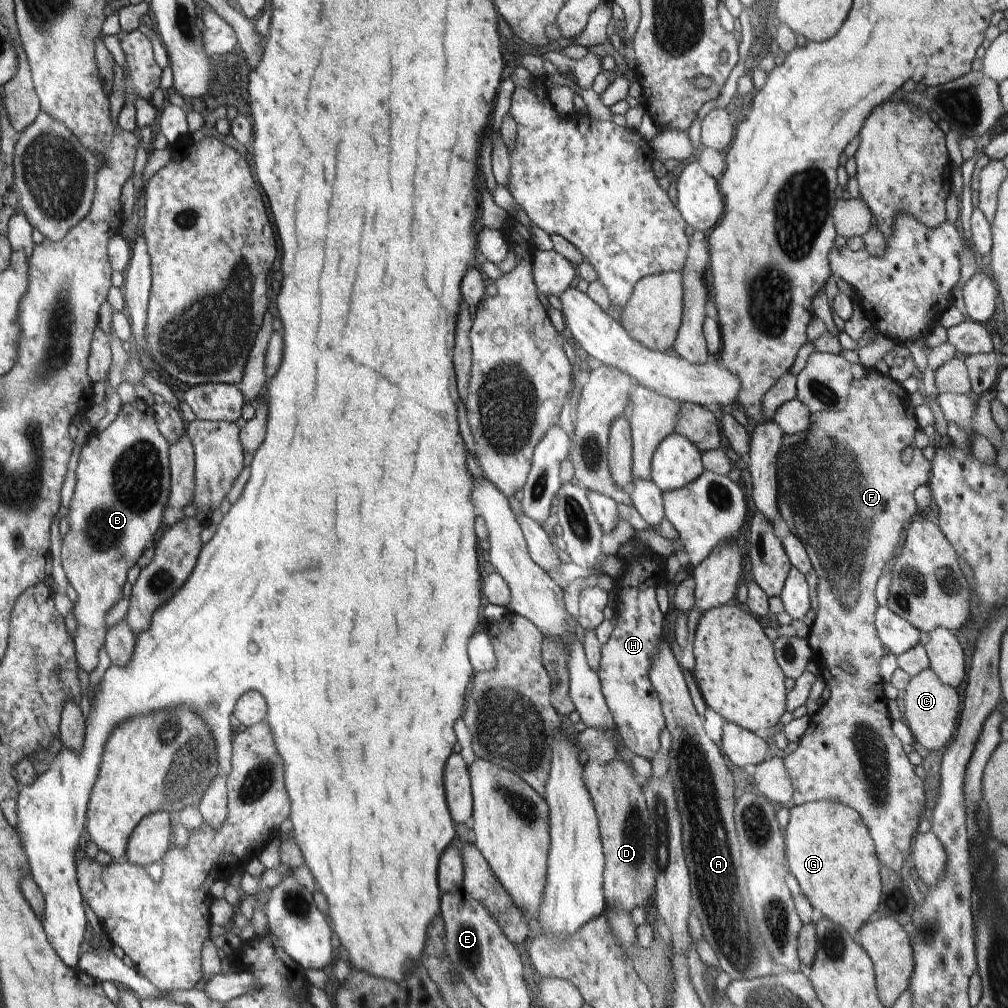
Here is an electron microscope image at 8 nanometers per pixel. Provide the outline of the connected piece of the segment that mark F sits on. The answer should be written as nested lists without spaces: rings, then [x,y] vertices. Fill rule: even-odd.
[[[868,369],[864,378],[861,380],[853,379],[850,382],[845,410],[842,410],[842,412],[828,410],[828,412],[812,413],[810,421],[813,428],[807,432],[800,432],[796,435],[785,434],[785,436],[782,436],[782,447],[781,451],[778,452],[777,461],[778,510],[780,510],[782,519],[788,525],[790,532],[798,538],[799,542],[804,544],[804,549],[818,575],[818,610],[816,610],[816,618],[808,627],[808,633],[805,637],[808,640],[808,644],[810,644],[810,648],[812,648],[812,652],[814,652],[813,661],[819,669],[819,674],[828,688],[830,688],[831,698],[826,702],[821,702],[820,708],[810,717],[810,726],[806,728],[806,732],[798,741],[798,748],[792,754],[786,756],[783,762],[792,782],[794,792],[793,805],[802,805],[818,800],[830,800],[831,802],[840,802],[854,808],[862,818],[874,842],[876,856],[884,872],[886,872],[886,866],[898,872],[902,868],[902,862],[905,864],[909,856],[912,834],[914,831],[918,831],[918,826],[920,826],[919,815],[921,812],[923,814],[926,812],[926,794],[924,794],[924,780],[916,775],[914,771],[915,766],[910,762],[908,754],[904,752],[902,742],[900,742],[892,730],[893,720],[889,716],[887,697],[885,696],[883,681],[879,674],[879,663],[882,656],[890,653],[882,646],[882,642],[878,640],[878,634],[876,634],[875,613],[879,606],[876,601],[875,588],[880,576],[882,576],[882,569],[886,566],[886,563],[899,553],[904,531],[910,523],[910,518],[919,511],[914,499],[914,492],[919,486],[929,485],[931,480],[931,462],[924,458],[924,454],[918,448],[912,448],[914,456],[912,456],[910,463],[904,464],[902,462],[902,450],[908,448],[908,446],[916,446],[914,444],[915,434],[916,430],[919,429],[915,420],[914,407],[911,404],[911,396],[902,388],[901,384],[898,384],[890,376],[878,372],[876,369]],[[840,662],[851,663],[856,669],[856,673],[848,674],[848,672],[842,670],[839,666]]]

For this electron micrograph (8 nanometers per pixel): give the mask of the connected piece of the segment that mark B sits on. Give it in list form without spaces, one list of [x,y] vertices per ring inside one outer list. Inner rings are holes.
[[[141,399],[122,405],[116,420],[105,430],[93,431],[92,438],[81,448],[76,467],[76,488],[67,516],[70,530],[62,541],[62,567],[68,583],[77,593],[72,613],[77,622],[73,638],[77,666],[90,675],[99,664],[100,650],[106,640],[106,617],[123,599],[121,588],[128,570],[140,556],[154,546],[154,536],[161,526],[170,496],[169,443],[158,430],[154,410]]]

